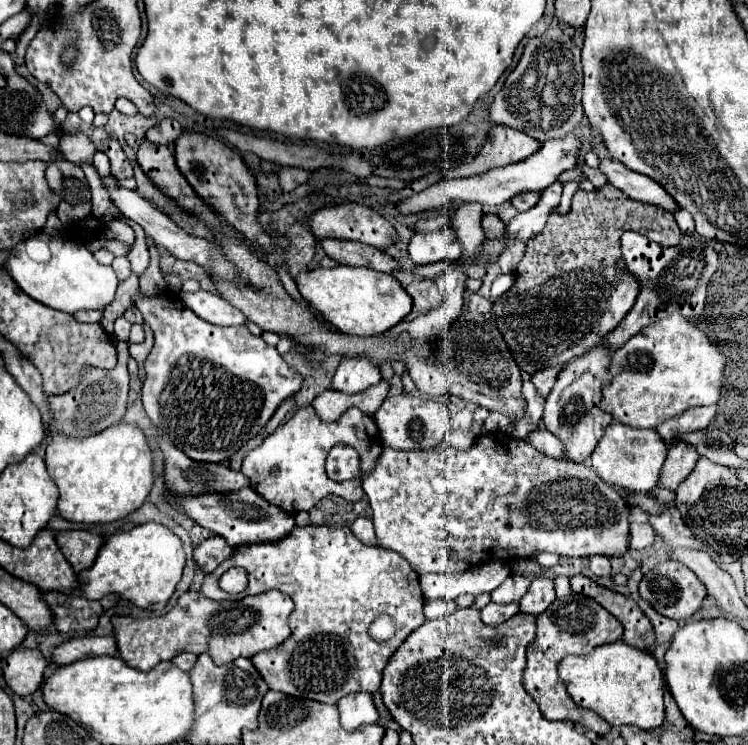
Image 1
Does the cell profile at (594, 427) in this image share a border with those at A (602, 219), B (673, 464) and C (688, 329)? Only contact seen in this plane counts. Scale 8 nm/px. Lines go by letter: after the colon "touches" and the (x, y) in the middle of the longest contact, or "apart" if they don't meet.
A: touches (581, 354)
B: apart
C: touches (602, 389)

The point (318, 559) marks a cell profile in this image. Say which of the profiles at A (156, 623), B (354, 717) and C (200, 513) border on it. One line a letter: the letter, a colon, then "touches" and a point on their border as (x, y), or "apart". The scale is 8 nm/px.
A: touches (255, 594)
B: touches (346, 695)
C: touches (266, 542)

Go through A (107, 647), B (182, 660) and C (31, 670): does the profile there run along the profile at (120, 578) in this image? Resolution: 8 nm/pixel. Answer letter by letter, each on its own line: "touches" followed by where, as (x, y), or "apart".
A: apart
B: apart
C: apart

